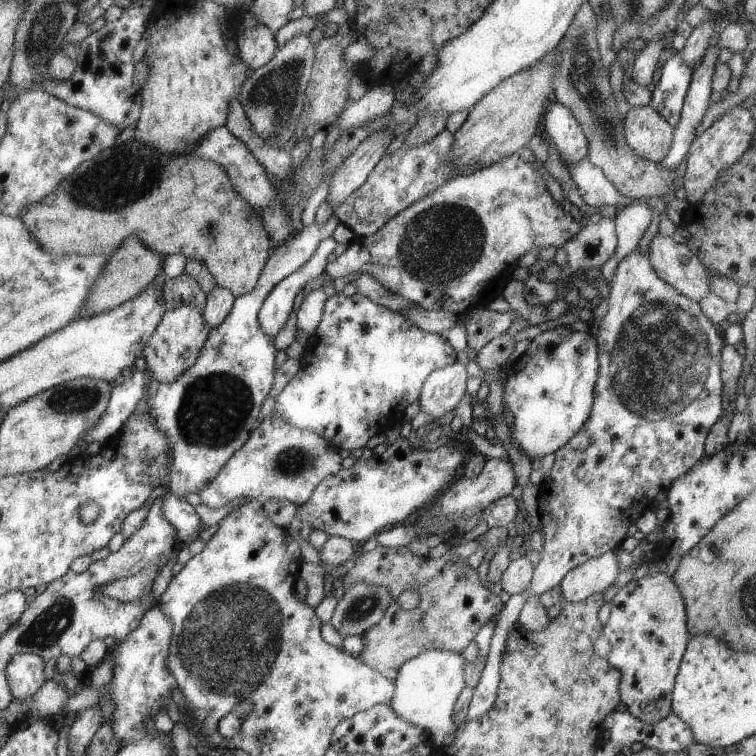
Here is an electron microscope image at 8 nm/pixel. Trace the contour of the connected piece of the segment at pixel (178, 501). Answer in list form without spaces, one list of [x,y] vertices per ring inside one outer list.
[[[168,492],[162,502],[163,517],[175,526],[177,540],[182,545],[190,545],[196,534],[201,532],[201,520],[194,505],[189,504],[186,499],[178,498],[173,492]]]

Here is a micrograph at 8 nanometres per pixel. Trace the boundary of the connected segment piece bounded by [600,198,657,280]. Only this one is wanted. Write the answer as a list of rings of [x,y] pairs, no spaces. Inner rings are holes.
[[[642,198],[624,206],[622,210],[616,215],[615,231],[617,234],[617,247],[614,254],[600,267],[602,276],[606,277],[607,280],[612,278],[618,264],[628,256],[632,254],[638,242],[644,236],[644,232],[650,226],[655,212],[648,206],[646,199]]]

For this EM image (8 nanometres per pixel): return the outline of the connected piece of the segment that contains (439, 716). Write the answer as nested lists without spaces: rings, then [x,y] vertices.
[[[427,650],[405,662],[394,679],[395,694],[389,702],[390,708],[404,722],[414,724],[430,732],[433,749],[447,748],[454,742],[457,725],[452,720],[456,701],[464,690],[464,668],[466,659],[462,654],[445,650]]]

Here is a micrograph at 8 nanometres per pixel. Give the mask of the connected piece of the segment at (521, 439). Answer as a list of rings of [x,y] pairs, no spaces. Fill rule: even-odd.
[[[570,326],[556,327],[547,330],[530,341],[528,350],[517,358],[506,370],[506,384],[504,384],[503,406],[514,416],[514,426],[510,429],[512,444],[526,456],[544,458],[563,448],[588,421],[592,406],[595,404],[595,386],[599,380],[599,346],[596,338],[590,333],[572,332]]]

